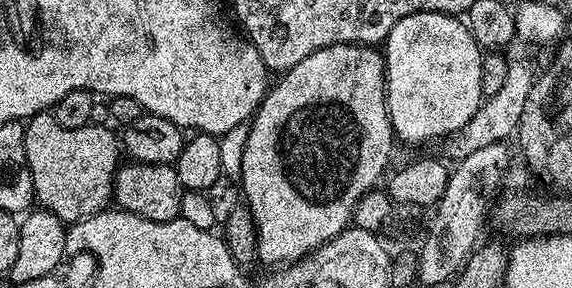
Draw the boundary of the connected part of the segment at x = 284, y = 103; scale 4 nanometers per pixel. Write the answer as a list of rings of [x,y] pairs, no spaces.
[[[341,43],[320,49],[300,65],[293,67],[291,71],[285,72],[278,84],[271,86],[262,98],[262,104],[254,112],[249,120],[248,141],[244,145],[244,161],[242,162],[242,178],[240,180],[241,194],[244,196],[245,206],[249,207],[254,218],[254,231],[258,234],[259,260],[263,259],[270,265],[289,265],[300,259],[306,258],[311,251],[322,247],[328,241],[332,241],[341,235],[347,227],[351,226],[354,218],[354,210],[362,197],[379,186],[378,178],[387,174],[386,166],[390,163],[390,154],[394,151],[396,136],[394,126],[388,113],[386,104],[386,61],[383,52],[377,46],[364,43]]]

